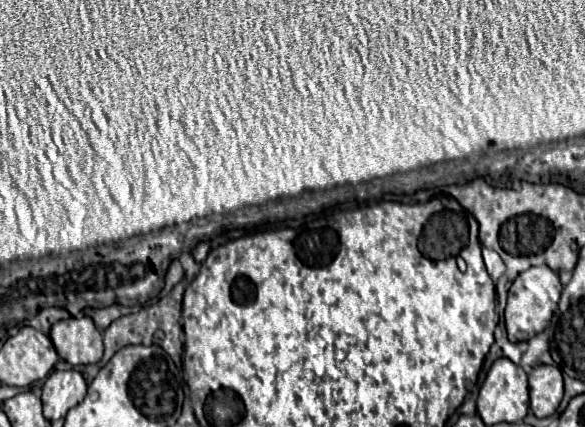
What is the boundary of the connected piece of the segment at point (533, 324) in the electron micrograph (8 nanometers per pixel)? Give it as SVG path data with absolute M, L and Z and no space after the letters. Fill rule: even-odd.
M531 266L529 270L521 272L509 288L509 300L507 300L507 308L505 308L505 326L507 326L509 340L521 342L521 340L529 340L529 338L537 336L539 332L543 332L547 328L553 312L557 310L559 294L561 294L559 276L557 276L557 272L549 270L549 266Z

